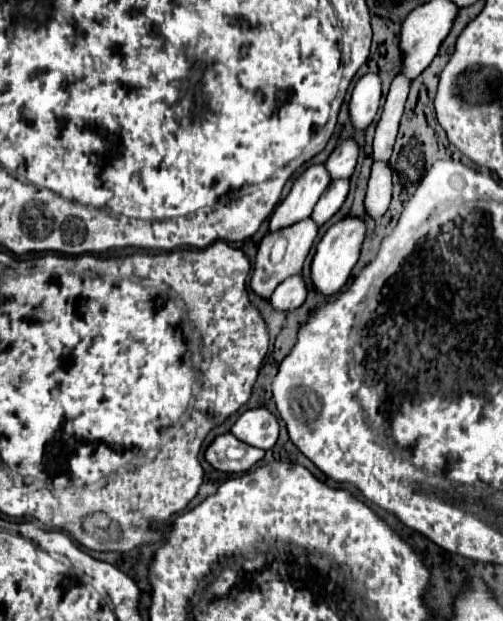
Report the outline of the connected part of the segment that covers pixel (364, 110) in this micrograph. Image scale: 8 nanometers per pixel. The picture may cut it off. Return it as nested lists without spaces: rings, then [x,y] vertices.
[[[368,73],[358,79],[352,99],[348,103],[350,109],[350,121],[356,131],[364,131],[372,121],[380,105],[380,77],[376,73]]]

